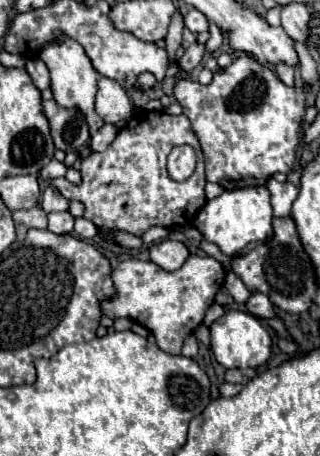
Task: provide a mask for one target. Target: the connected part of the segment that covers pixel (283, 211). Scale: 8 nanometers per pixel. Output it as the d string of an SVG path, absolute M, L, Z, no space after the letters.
M269 179L267 181L267 189L271 193L271 205L273 205L273 215L275 217L287 217L291 213L291 205L293 201L297 199L299 195L299 189L285 181L285 183L279 183L275 179Z

